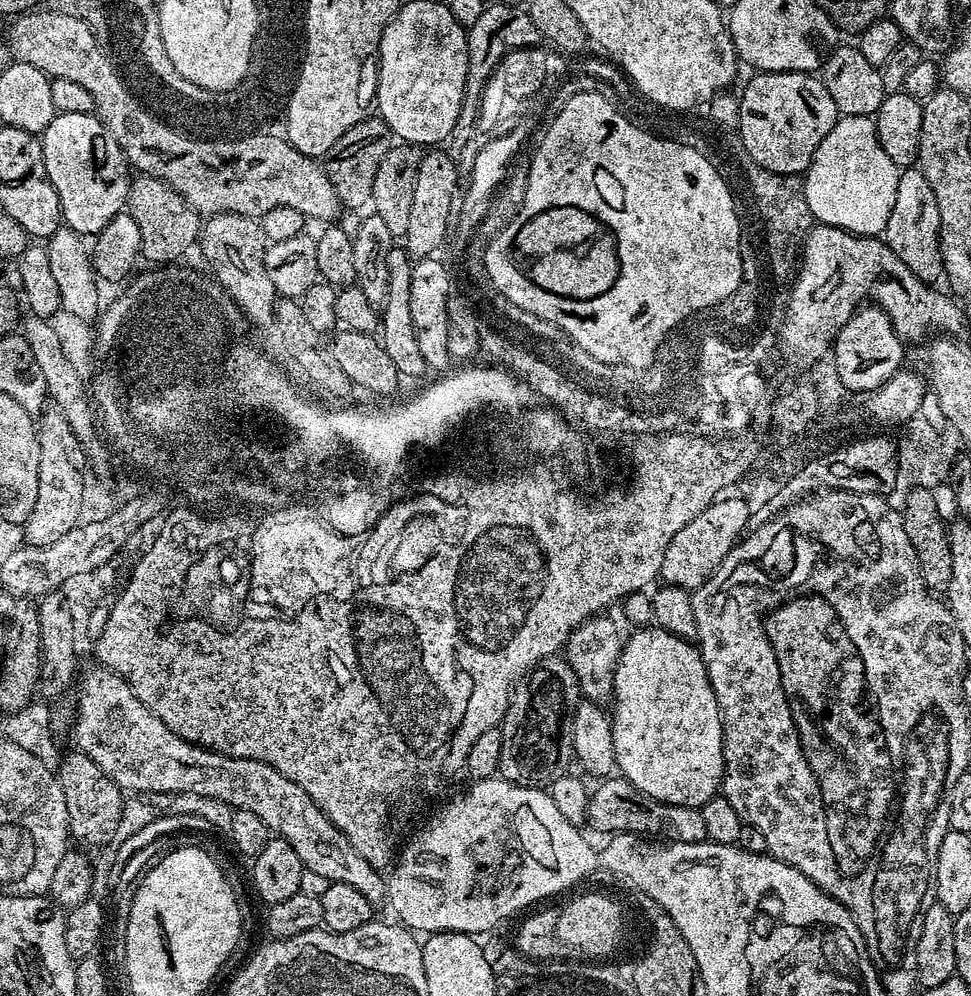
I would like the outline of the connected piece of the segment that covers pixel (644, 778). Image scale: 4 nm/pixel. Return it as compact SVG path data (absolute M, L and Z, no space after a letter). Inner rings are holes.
M659 626L637 627L632 637L623 641L618 658L618 666L612 683L611 699L614 703L610 708L610 719L612 721L612 737L614 738L614 754L616 755L616 767L619 775L628 780L642 794L650 794L650 798L658 798L667 804L678 806L690 806L700 809L711 796L721 791L724 779L724 727L720 721L720 707L714 698L714 690L710 686L710 678L706 674L704 660L700 656L699 647L689 642L685 637L676 635L675 632L667 632Z

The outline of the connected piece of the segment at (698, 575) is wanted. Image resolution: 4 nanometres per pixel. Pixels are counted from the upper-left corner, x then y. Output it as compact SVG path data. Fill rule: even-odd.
M727 496L713 500L710 506L706 506L706 510L690 518L690 522L686 522L686 526L682 526L678 534L674 534L670 546L666 546L666 554L660 567L659 579L664 584L673 584L689 590L700 588L708 581L708 577L720 565L722 558L733 548L736 541L745 535L752 512L742 497Z

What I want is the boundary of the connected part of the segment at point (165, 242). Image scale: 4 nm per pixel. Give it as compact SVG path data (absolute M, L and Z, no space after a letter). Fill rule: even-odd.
M137 175L128 186L126 211L138 222L140 250L149 265L155 260L179 261L202 231L202 217L169 184L153 176Z

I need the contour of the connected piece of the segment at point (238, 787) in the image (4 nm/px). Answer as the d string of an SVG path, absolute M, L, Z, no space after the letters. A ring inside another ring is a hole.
M97 668L85 674L78 692L78 708L74 724L73 744L84 752L96 765L123 790L132 794L193 794L219 799L233 809L248 809L261 818L264 827L277 837L290 843L305 868L321 874L329 883L353 886L366 896L373 906L387 899L387 881L383 873L371 866L366 858L358 854L349 839L332 822L313 799L297 783L291 782L280 771L268 763L256 759L238 759L212 749L200 748L169 730L161 719L144 706L128 687L128 683L105 668Z

